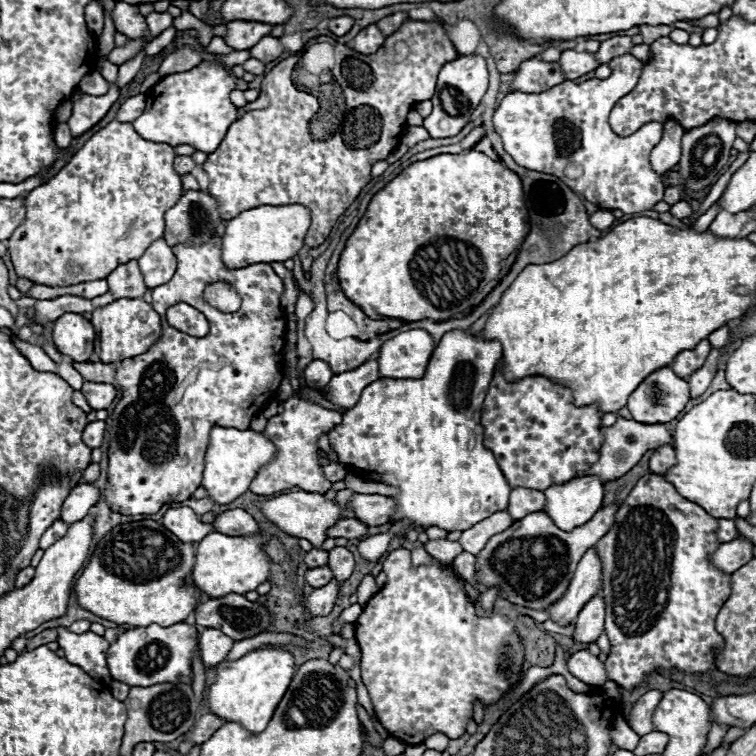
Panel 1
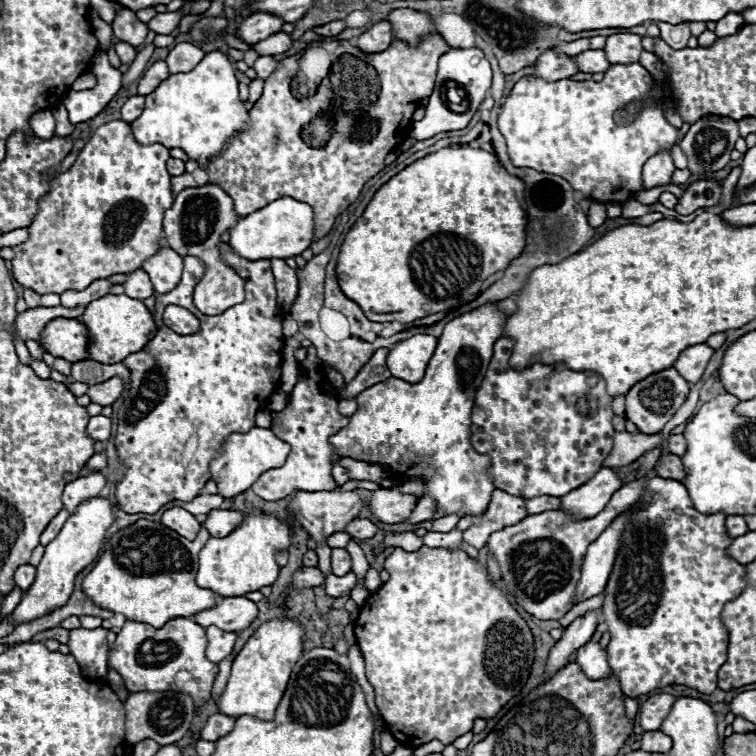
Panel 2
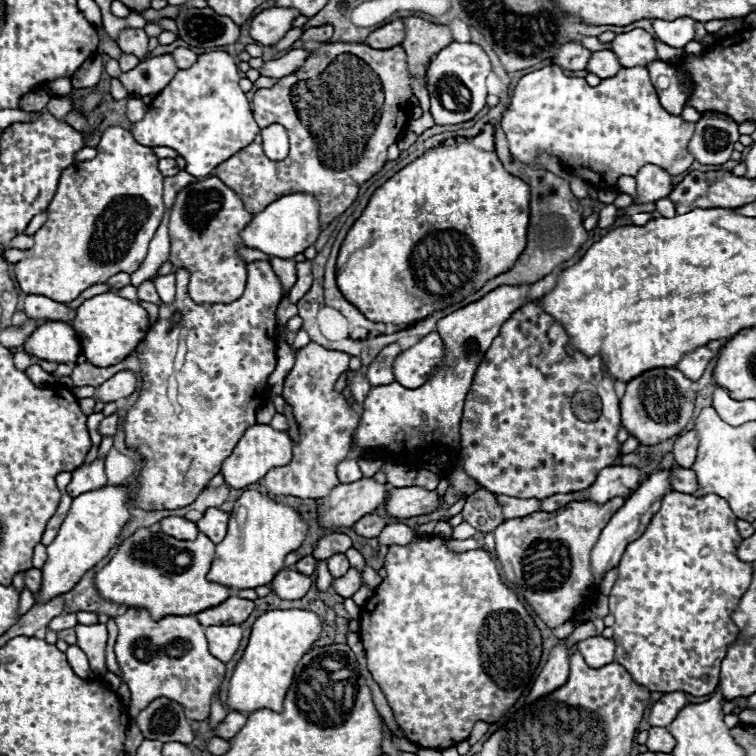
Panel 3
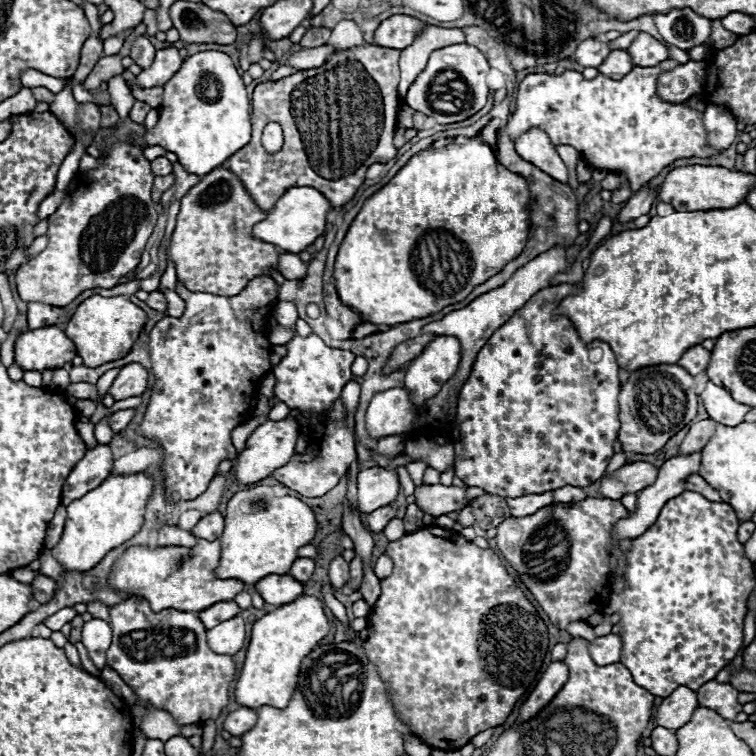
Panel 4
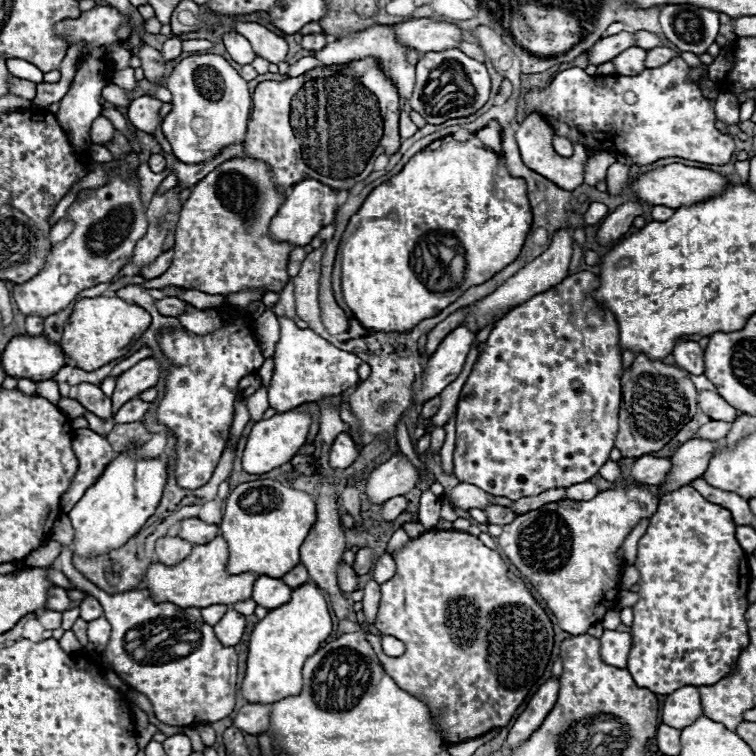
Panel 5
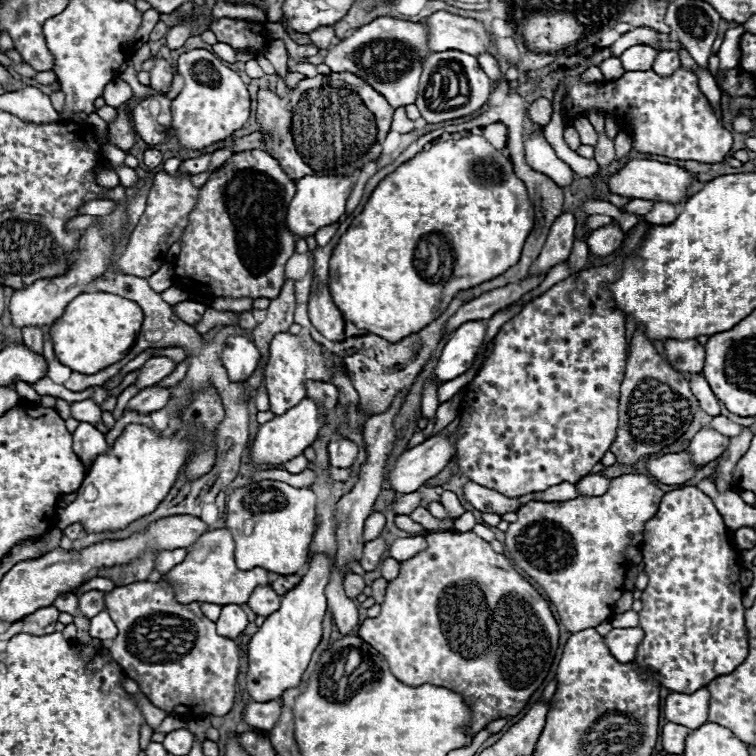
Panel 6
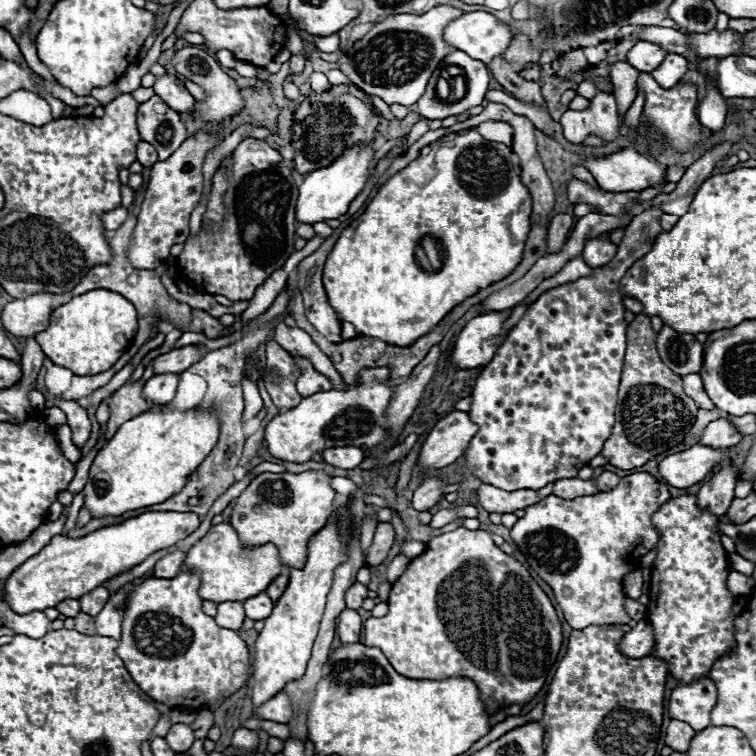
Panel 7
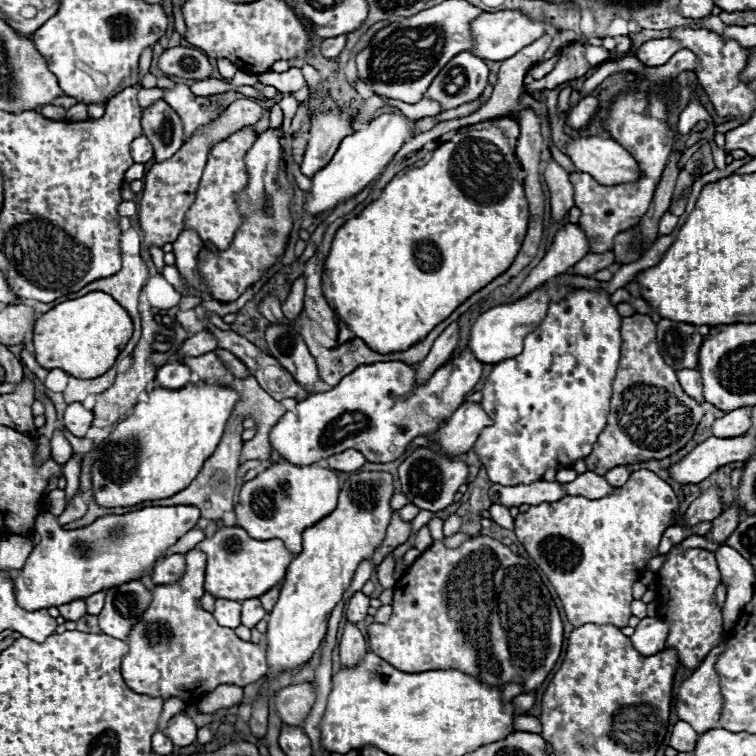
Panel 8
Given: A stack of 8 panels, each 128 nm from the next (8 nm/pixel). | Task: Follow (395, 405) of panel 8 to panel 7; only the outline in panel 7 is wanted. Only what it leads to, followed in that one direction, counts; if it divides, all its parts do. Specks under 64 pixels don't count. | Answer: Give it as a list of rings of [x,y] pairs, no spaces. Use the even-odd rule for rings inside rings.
[[[390,366],[384,368],[364,368],[358,374],[358,382],[346,390],[318,392],[302,402],[278,414],[270,420],[264,432],[266,446],[274,458],[288,462],[308,462],[314,454],[322,454],[328,448],[358,446],[358,448],[384,448],[388,444],[386,432],[386,408],[394,396],[396,386],[388,382]]]

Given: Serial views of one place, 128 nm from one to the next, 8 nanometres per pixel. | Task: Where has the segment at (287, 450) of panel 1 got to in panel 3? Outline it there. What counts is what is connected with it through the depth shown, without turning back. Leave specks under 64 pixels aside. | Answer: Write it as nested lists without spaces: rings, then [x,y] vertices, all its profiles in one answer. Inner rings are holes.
[[[306,344],[296,350],[294,368],[284,380],[282,398],[292,406],[292,414],[298,422],[300,442],[294,444],[294,458],[282,468],[272,468],[262,484],[270,494],[288,494],[298,498],[324,498],[336,488],[336,468],[348,458],[352,450],[352,434],[358,428],[360,414],[348,408],[346,398],[334,390],[336,380],[348,372],[350,354],[326,350],[320,344]]]

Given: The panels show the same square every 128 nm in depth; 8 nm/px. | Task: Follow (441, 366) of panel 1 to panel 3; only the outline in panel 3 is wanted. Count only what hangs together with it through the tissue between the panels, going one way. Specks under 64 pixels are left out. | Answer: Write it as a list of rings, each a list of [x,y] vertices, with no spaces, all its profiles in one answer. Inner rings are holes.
[[[530,284],[520,286],[498,286],[480,300],[444,316],[436,324],[436,332],[442,336],[446,346],[446,366],[438,368],[426,384],[420,388],[404,388],[398,382],[386,386],[374,386],[366,400],[364,412],[360,418],[360,426],[354,432],[354,442],[366,452],[388,452],[400,462],[416,464],[426,450],[442,448],[452,456],[452,468],[446,474],[450,486],[458,490],[462,496],[474,494],[480,484],[476,484],[464,470],[460,468],[460,418],[468,388],[476,374],[484,352],[490,348],[492,340],[498,336],[500,326],[516,312],[528,296]]]

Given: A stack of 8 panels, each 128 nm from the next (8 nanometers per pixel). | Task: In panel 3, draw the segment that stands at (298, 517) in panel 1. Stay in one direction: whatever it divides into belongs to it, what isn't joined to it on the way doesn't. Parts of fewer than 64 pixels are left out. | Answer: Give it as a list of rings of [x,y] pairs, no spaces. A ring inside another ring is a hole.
[[[360,478],[352,484],[340,484],[322,500],[318,520],[324,528],[352,526],[356,520],[382,506],[386,496],[386,484],[378,484],[374,478]],[[318,562],[318,580],[316,580],[316,586],[318,586],[318,590],[320,592],[326,592],[330,586],[332,586],[332,576],[330,576],[330,572],[328,572],[328,568],[326,568],[326,562]]]

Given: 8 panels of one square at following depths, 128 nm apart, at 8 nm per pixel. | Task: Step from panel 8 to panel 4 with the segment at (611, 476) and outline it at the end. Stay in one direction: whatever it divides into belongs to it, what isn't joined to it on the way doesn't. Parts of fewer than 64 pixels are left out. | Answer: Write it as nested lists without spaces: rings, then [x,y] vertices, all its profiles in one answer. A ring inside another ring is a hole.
[[[562,486],[562,488],[554,490],[554,502],[580,502],[584,498],[586,498],[586,494],[578,486]]]

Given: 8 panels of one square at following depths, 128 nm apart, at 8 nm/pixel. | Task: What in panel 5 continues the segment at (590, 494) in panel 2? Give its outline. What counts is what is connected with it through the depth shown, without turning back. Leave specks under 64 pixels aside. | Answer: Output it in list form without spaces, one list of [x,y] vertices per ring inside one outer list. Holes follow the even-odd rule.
[[[640,456],[632,466],[632,480],[638,484],[664,484],[672,470],[670,458],[654,458],[654,456]]]

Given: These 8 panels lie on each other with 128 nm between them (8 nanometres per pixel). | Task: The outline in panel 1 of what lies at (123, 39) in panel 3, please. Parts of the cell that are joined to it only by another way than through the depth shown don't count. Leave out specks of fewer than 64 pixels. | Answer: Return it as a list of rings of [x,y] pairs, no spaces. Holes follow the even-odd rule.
[[[116,2],[116,8],[112,12],[112,20],[116,26],[116,32],[122,32],[130,40],[138,40],[148,34],[148,26],[144,16],[138,12],[138,6]]]

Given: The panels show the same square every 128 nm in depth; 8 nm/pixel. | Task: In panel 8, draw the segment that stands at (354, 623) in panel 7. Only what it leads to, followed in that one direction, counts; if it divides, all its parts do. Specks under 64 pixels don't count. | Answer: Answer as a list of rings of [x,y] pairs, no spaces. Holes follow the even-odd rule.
[[[348,624],[344,626],[344,634],[340,638],[340,662],[344,668],[354,668],[360,666],[364,662],[364,654],[366,654],[366,642],[362,632],[354,626]]]

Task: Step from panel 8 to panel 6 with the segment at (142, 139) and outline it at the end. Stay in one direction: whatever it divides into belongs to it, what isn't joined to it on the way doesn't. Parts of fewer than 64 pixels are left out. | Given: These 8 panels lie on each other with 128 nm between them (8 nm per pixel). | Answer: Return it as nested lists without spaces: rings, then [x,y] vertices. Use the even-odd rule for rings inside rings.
[[[148,148],[148,150],[144,152],[144,164],[146,164],[150,170],[158,168],[162,162],[164,162],[164,160],[162,160],[162,152],[158,152],[158,150],[154,150],[154,148]]]

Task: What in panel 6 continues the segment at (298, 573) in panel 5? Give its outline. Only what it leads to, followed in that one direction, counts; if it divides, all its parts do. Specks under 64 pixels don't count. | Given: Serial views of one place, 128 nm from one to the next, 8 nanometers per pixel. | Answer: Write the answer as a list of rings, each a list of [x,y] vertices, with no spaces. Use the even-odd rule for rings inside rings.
[[[288,574],[288,576],[278,576],[270,586],[274,588],[274,592],[276,594],[280,594],[280,596],[284,596],[288,590],[292,590],[298,582],[300,582],[300,578],[302,578],[302,574]]]

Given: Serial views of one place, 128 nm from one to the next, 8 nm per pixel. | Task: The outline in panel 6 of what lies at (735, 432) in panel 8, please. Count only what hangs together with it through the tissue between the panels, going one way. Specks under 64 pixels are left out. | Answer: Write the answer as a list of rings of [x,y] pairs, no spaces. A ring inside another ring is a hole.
[[[704,426],[690,442],[688,452],[692,452],[692,460],[696,460],[696,464],[704,466],[716,458],[720,458],[720,454],[724,452],[724,448],[728,448],[730,444],[730,436],[724,436],[708,426]]]

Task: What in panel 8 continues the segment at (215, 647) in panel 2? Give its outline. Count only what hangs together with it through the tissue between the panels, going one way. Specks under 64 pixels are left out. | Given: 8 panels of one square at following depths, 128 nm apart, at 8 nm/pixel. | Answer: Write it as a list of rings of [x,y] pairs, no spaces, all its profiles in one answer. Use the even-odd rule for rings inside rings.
[[[216,598],[214,618],[218,620],[220,626],[226,626],[226,628],[240,626],[240,602],[226,600],[226,598]]]

